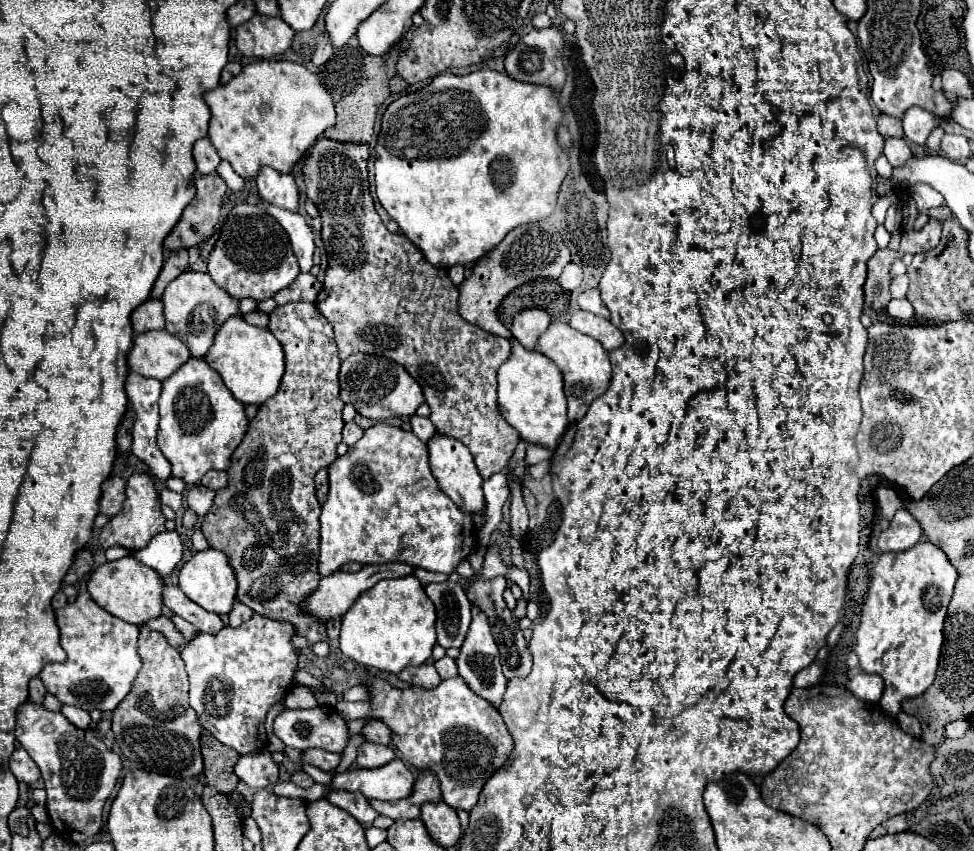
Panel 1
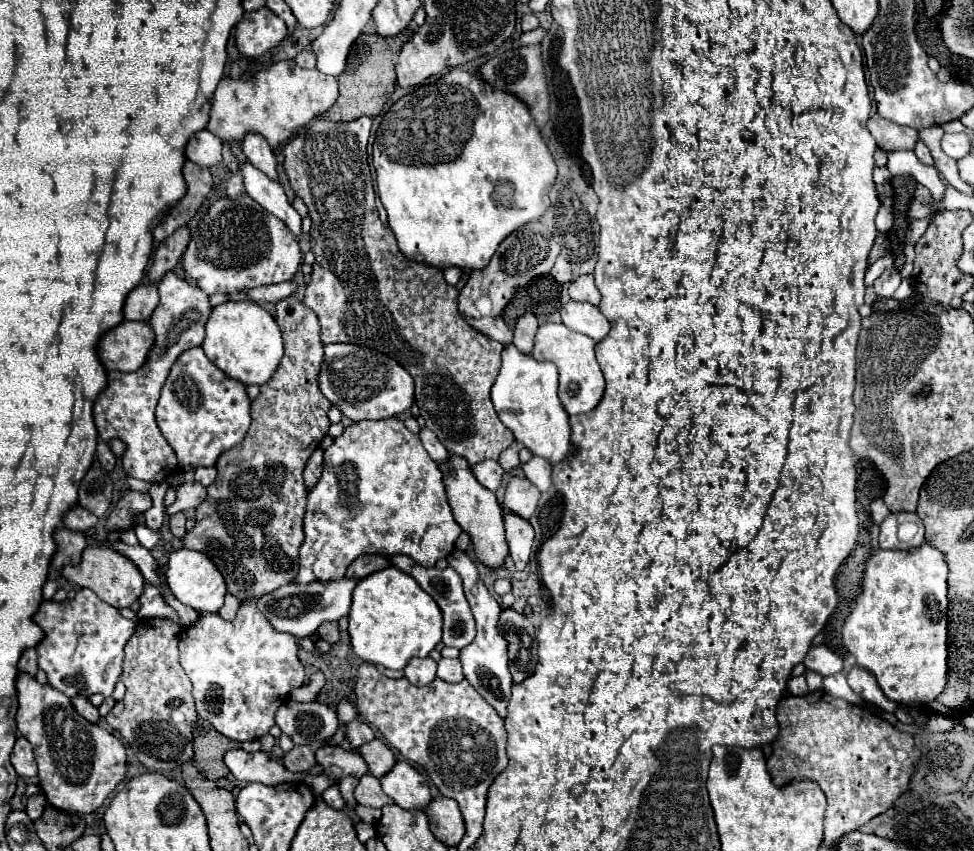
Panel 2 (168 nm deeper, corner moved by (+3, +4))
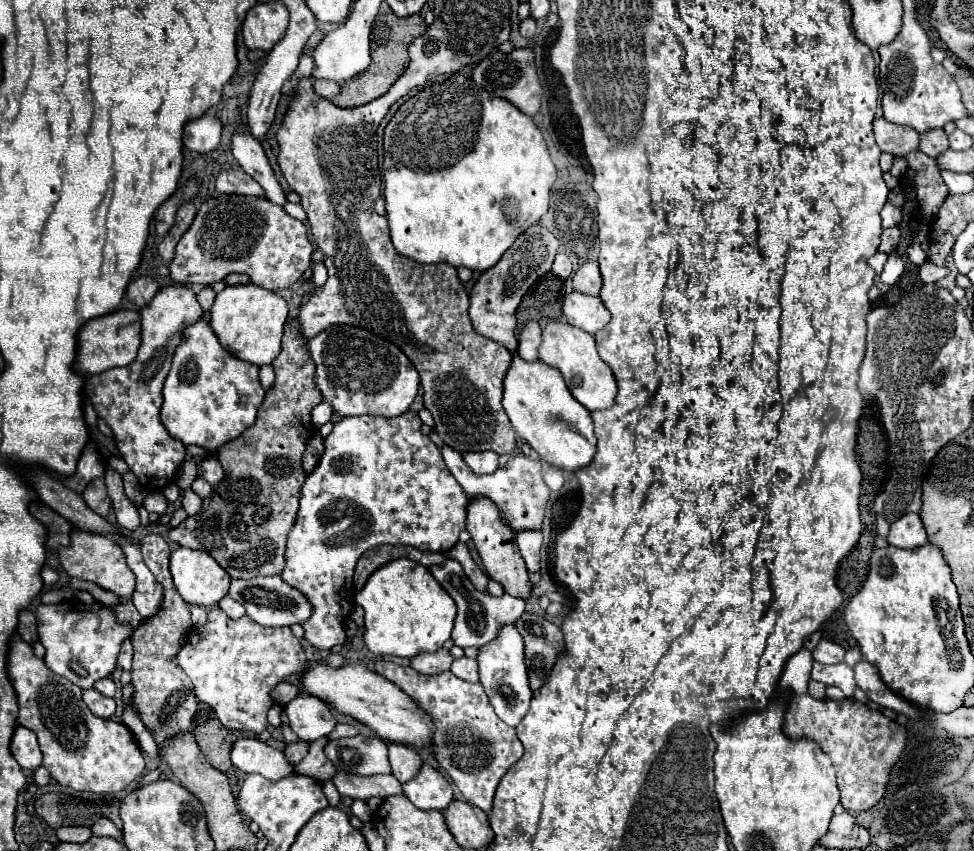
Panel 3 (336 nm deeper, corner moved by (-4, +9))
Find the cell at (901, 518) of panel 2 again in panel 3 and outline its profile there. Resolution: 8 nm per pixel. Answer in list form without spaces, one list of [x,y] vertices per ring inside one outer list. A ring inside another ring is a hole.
[[[906,514],[906,516],[898,518],[890,526],[888,544],[896,546],[896,548],[904,548],[904,550],[924,546],[926,544],[926,530],[922,526],[920,516],[918,514]]]

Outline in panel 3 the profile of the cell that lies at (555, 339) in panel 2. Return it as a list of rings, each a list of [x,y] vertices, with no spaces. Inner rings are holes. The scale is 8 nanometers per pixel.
[[[548,322],[546,328],[542,330],[540,360],[562,372],[564,382],[566,382],[568,390],[572,392],[572,396],[582,406],[586,406],[590,412],[614,406],[618,384],[614,380],[610,366],[598,356],[594,338],[588,332],[582,332],[580,328],[574,328],[564,322]]]

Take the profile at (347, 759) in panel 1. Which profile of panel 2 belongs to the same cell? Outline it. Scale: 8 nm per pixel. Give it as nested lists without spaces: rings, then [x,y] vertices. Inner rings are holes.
[[[231,749],[225,753],[225,765],[229,771],[245,783],[263,783],[263,785],[279,785],[285,781],[301,781],[305,775],[323,773],[323,768],[317,764],[307,773],[291,773],[283,765],[279,765],[275,759],[271,759],[263,751],[247,753],[245,749]]]

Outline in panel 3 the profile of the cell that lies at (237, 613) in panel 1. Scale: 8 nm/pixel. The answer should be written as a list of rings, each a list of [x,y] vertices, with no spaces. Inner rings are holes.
[[[224,596],[224,598],[218,602],[218,606],[220,606],[230,618],[242,618],[242,616],[244,616],[244,608],[240,606],[240,602],[232,600],[230,596]]]

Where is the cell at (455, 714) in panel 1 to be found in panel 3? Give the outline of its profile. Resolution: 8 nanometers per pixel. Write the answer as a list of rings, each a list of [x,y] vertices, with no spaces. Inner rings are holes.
[[[386,660],[376,662],[376,672],[396,686],[404,688],[404,692],[412,696],[420,704],[420,708],[434,718],[436,730],[432,736],[432,752],[436,760],[442,764],[452,782],[460,788],[464,798],[470,804],[488,812],[492,808],[494,792],[500,778],[514,762],[522,758],[522,744],[516,738],[516,730],[496,716],[482,684],[460,680],[450,670],[428,676],[416,672],[410,666],[398,666]]]

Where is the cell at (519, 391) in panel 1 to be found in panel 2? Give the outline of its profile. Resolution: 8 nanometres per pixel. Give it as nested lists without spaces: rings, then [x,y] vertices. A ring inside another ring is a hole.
[[[513,343],[505,345],[503,361],[495,385],[491,387],[491,401],[499,419],[513,431],[515,439],[533,455],[559,463],[569,453],[569,415],[565,413],[558,396],[559,373],[557,365],[541,363],[531,355],[521,353]]]

